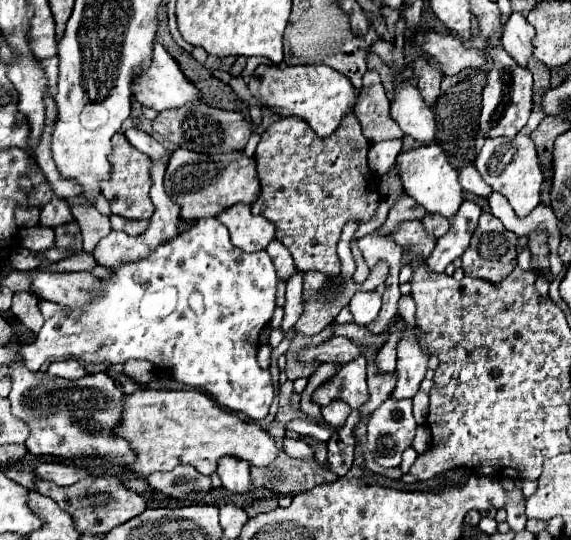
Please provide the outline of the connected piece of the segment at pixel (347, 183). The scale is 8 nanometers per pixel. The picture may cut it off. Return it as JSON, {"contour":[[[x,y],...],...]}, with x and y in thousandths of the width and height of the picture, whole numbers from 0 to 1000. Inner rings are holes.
{"contour":[[[611,207],[601,219],[597,233],[573,256],[555,256],[545,233],[520,219],[492,219],[457,252],[457,263],[447,278],[457,363],[440,381],[440,389],[464,400],[485,419],[485,444],[506,459],[524,504],[559,500],[573,511],[590,511],[597,500],[597,485],[590,478],[590,448],[601,419],[611,404],[629,404],[639,411],[653,400],[653,389],[660,389],[660,322],[643,307],[643,281],[646,263],[632,248],[632,230],[622,222],[618,207]]]}

